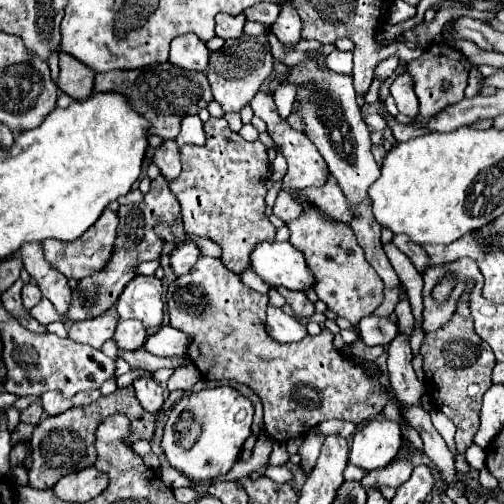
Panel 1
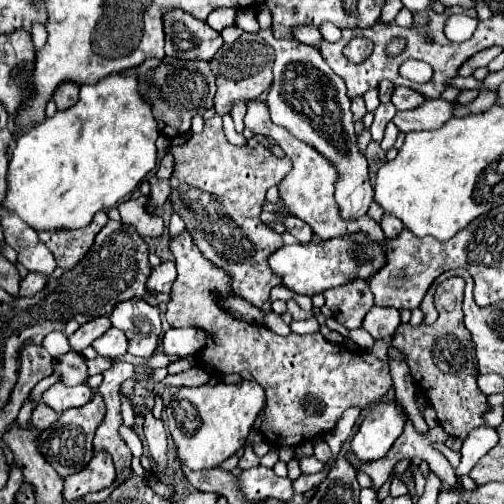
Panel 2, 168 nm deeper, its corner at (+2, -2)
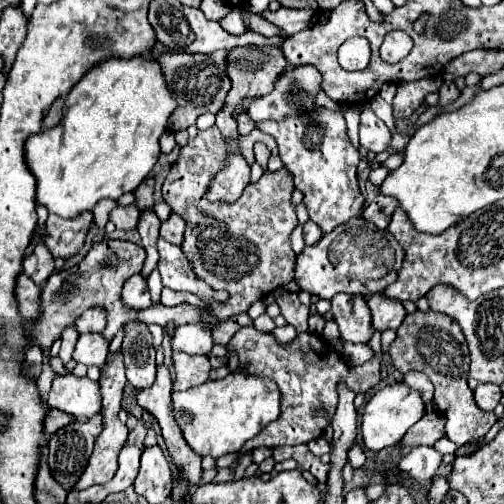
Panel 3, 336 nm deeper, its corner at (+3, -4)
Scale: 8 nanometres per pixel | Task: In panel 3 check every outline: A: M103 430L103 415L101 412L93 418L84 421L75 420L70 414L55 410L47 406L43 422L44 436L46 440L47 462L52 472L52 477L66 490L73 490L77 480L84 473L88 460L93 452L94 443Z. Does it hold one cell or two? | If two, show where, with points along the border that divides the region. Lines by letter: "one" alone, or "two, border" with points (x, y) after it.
A: two, border (75, 421), (63, 425), (47, 437)

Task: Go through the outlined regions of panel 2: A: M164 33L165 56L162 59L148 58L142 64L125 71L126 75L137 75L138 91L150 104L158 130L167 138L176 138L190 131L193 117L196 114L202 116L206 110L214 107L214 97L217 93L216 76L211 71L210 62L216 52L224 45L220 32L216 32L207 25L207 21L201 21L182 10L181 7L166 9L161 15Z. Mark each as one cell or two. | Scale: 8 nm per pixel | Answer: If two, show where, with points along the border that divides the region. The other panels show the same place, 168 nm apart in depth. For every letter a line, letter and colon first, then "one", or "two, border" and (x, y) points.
A: two, border (165, 55), (180, 59), (204, 59), (207, 62)

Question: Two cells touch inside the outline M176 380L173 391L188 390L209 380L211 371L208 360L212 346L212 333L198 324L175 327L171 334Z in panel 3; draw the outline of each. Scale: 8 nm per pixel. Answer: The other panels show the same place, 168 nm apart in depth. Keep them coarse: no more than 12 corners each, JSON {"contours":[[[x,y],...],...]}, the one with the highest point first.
{"contours":[[[198,324],[175,327],[172,351],[209,355],[212,333]],[[173,351],[173,391],[209,380],[208,355]]]}

